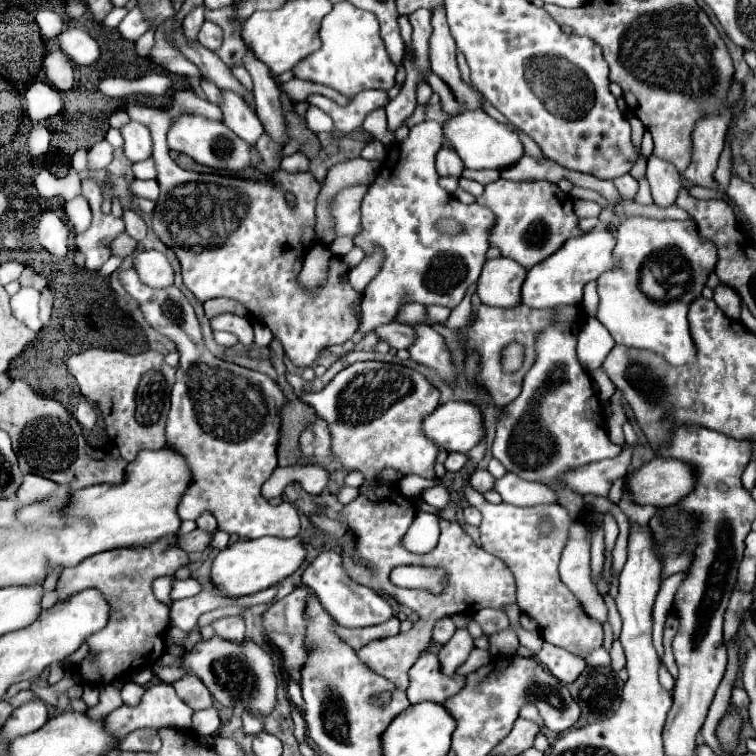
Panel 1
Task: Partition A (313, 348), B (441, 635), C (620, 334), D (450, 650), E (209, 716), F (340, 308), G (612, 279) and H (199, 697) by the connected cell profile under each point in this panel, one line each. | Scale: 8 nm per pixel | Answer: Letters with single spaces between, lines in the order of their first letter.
A F
B
C G
D
E
H

